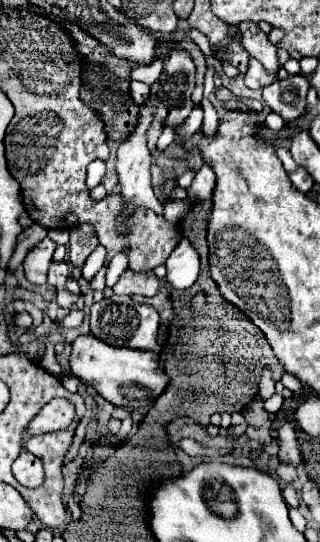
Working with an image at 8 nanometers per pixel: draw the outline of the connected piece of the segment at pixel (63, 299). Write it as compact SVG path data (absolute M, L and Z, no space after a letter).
M59 287L59 289L57 289L57 297L55 297L55 301L57 301L59 307L69 309L73 303L77 303L79 297L81 297L81 295L73 295L73 293L69 293L65 287Z

